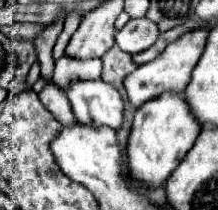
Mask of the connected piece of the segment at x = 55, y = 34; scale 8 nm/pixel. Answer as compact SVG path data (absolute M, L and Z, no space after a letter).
M56 19L56 22L48 25L34 39L34 45L38 54L41 68L41 76L47 82L52 79L55 62L52 59L53 47L64 27L64 19Z

